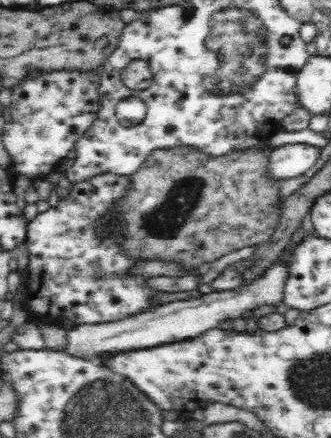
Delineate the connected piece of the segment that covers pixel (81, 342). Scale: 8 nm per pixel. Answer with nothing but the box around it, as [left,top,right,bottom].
[60,248,295,363]

